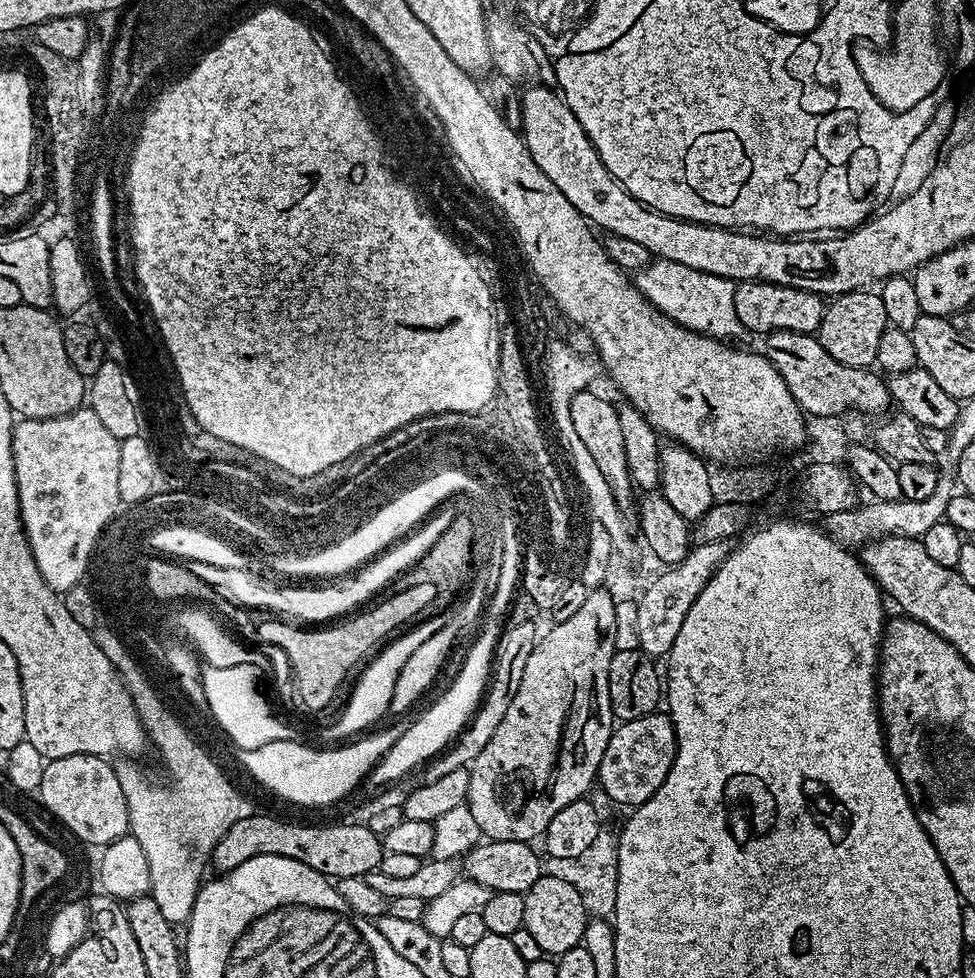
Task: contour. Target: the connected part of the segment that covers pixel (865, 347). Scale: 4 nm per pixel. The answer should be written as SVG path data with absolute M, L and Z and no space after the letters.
M879 291L843 292L840 296L827 301L822 314L818 339L826 350L826 354L842 362L842 366L871 369L876 364L878 342L889 327L886 306L882 306Z

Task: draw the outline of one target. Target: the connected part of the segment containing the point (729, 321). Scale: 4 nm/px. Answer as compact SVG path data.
M656 258L639 271L634 283L660 313L691 332L727 341L732 338L728 336L741 335L745 331L742 322L738 322L738 310L734 310L736 284L718 274L706 274L690 266L682 266L682 262Z

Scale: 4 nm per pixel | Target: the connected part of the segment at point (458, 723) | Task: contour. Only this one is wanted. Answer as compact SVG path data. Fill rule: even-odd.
M480 636L470 648L470 653L466 658L463 657L457 672L448 682L448 688L442 697L438 698L425 714L415 717L408 725L405 736L416 736L416 740L405 740L404 737L398 738L400 748L396 748L396 752L390 750L380 760L375 768L367 773L368 784L372 788L376 788L379 784L388 784L391 780L400 780L407 777L404 771L407 768L412 772L412 760L416 760L416 765L421 767L435 759L448 745L457 738L457 736L467 727L467 723L472 719L473 713L478 709L483 695L487 691L486 668L484 672L484 663L489 663L490 654L495 653L497 641L495 637Z

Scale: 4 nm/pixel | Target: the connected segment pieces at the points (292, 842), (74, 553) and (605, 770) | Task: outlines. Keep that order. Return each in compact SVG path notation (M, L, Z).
M253 814L234 822L226 834L222 834L219 842L212 847L210 864L217 869L217 873L232 872L238 866L252 863L255 856L281 856L282 858L294 858L314 870L318 870L323 876L329 878L350 878L351 876L365 877L368 872L379 869L380 860L384 857L384 846L381 837L375 836L367 826L367 823L349 822L347 824L306 824L297 822L291 824L288 820L279 820L276 816L259 816Z
M87 406L74 409L70 414L59 416L58 418L46 418L45 420L25 420L21 419L12 430L12 453L14 454L14 474L16 475L16 489L18 490L18 502L20 503L20 520L24 523L24 533L28 536L28 545L32 551L34 562L42 574L42 578L55 590L61 594L69 592L75 584L80 583L80 572L83 572L89 561L89 551L94 550L100 543L100 535L104 532L104 527L116 516L116 508L120 504L118 490L118 450L120 441L102 426L98 414Z
M655 710L642 718L619 723L599 763L597 783L614 802L629 808L645 804L662 786L676 760L677 736L671 716Z

